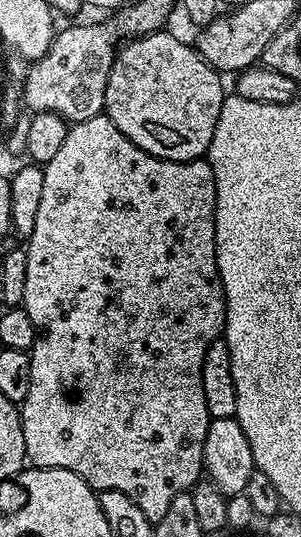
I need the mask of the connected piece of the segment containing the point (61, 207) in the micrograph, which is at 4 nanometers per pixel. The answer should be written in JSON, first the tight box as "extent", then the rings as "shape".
{"extent":[21,113,227,521],"shape":[[[100,113],[80,123],[70,124],[67,136],[53,161],[43,167],[45,186],[41,189],[41,206],[37,208],[37,221],[25,244],[25,297],[22,306],[35,326],[35,344],[29,352],[29,397],[21,405],[23,436],[27,459],[35,467],[56,467],[77,473],[91,490],[125,493],[141,513],[152,521],[165,517],[173,497],[190,492],[200,482],[203,470],[205,433],[212,417],[205,405],[205,389],[201,369],[209,345],[223,334],[227,306],[215,256],[215,178],[206,158],[178,163],[158,159],[145,149],[133,145],[107,114]]]}

